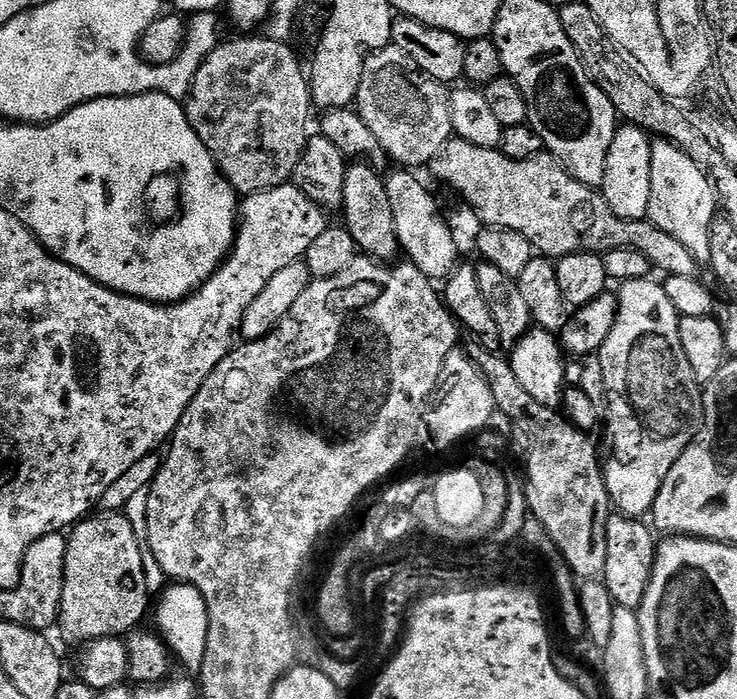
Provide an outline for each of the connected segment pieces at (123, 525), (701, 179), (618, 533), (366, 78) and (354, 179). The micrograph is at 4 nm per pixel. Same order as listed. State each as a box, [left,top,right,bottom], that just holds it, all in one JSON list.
[[58,511,149,646],[647,138,719,264],[602,514,658,609],[354,46,453,170],[343,162,401,262]]

